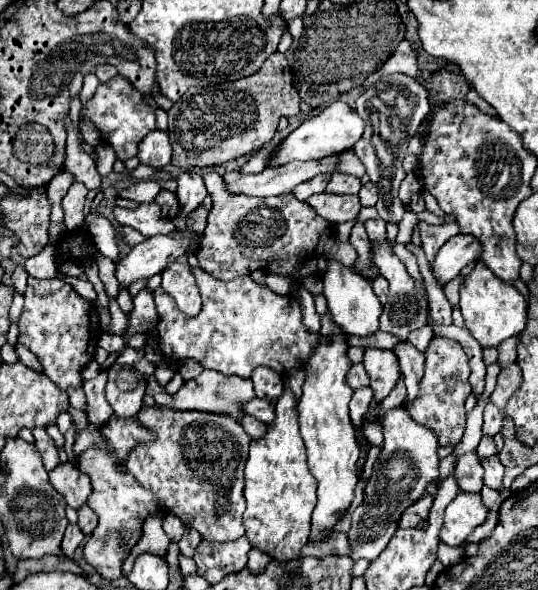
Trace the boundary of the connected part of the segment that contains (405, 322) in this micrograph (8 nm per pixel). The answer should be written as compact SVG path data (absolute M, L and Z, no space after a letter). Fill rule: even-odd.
M371 240L371 256L381 274L389 280L389 298L387 304L383 306L383 314L379 318L379 330L389 332L401 340L407 338L411 330L417 330L425 326L427 322L427 302L421 298L421 294L415 290L413 278L407 274L405 264L393 254L389 240Z

